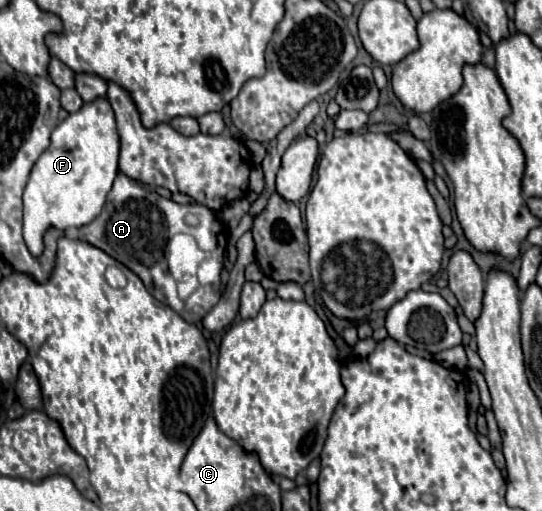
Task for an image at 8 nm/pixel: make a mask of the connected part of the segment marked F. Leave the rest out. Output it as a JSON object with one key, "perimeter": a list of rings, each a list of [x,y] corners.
{"perimeter":[[[107,99],[85,103],[53,129],[51,145],[35,161],[23,193],[23,239],[33,257],[43,253],[43,237],[51,227],[59,231],[83,227],[103,211],[107,193],[117,177],[117,157],[119,135],[115,113]]]}

